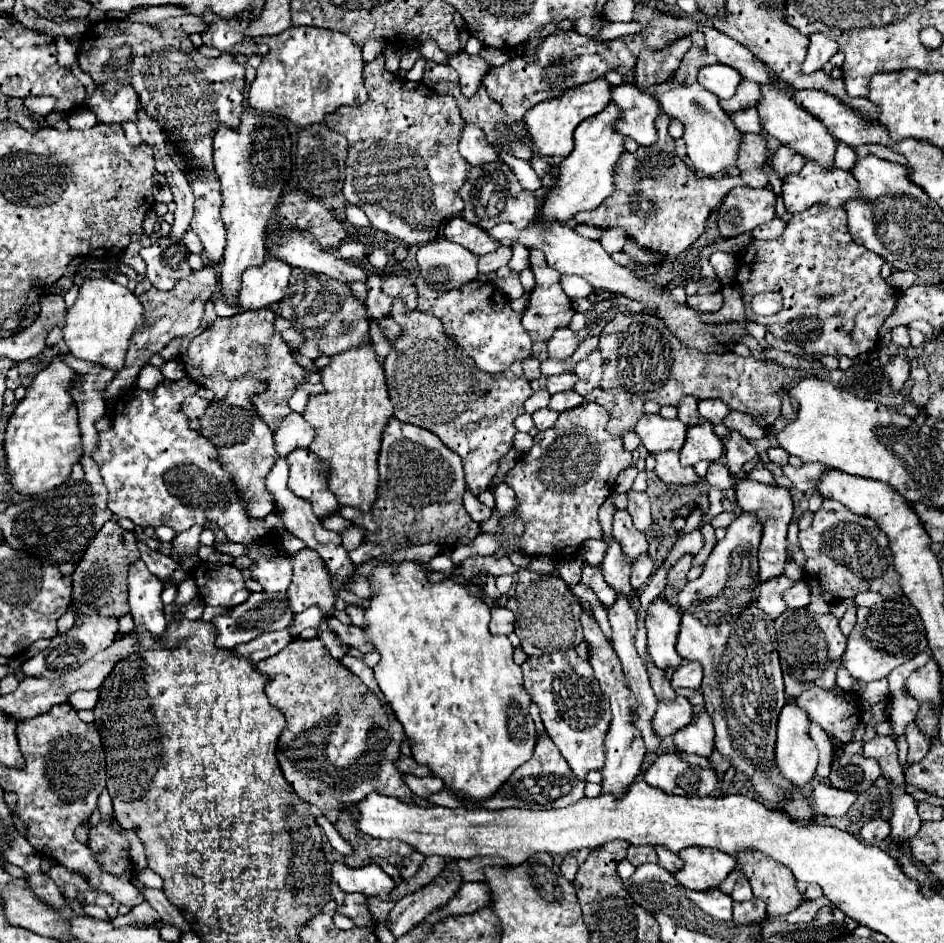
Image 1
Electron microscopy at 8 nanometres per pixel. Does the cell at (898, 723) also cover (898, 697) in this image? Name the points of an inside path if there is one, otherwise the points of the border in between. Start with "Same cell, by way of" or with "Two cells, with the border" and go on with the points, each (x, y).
Same cell, by way of (900, 710)

